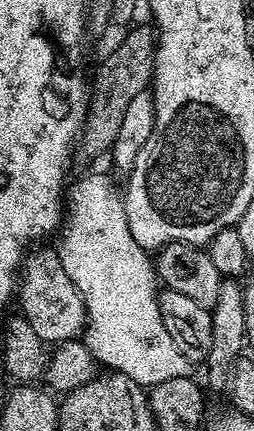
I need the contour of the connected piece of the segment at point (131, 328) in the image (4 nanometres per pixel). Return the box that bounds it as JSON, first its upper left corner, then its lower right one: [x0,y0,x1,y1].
[55,175,191,389]

